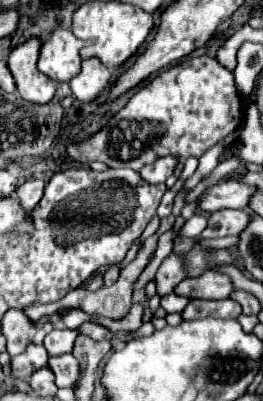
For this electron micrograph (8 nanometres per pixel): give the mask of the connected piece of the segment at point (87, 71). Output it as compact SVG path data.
M84 58L80 72L70 80L70 88L80 102L92 102L108 82L108 68L98 58Z

